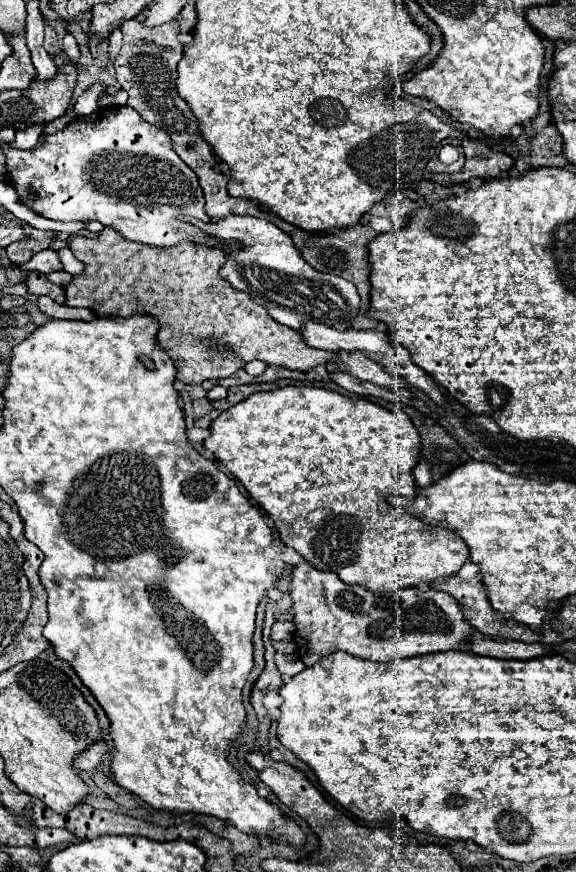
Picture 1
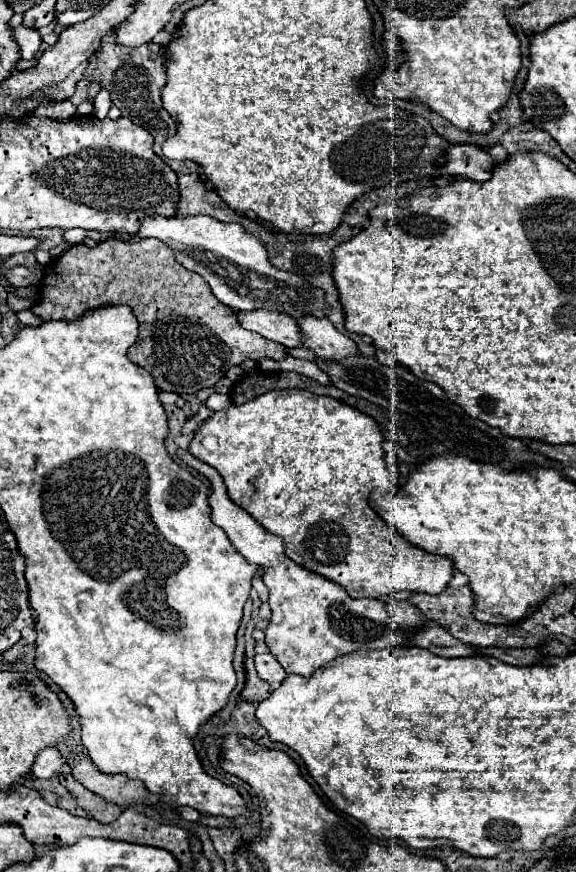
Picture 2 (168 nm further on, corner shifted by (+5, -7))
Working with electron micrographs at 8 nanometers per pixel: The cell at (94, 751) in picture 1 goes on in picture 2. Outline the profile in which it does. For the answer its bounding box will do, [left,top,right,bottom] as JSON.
[31,748,67,778]

